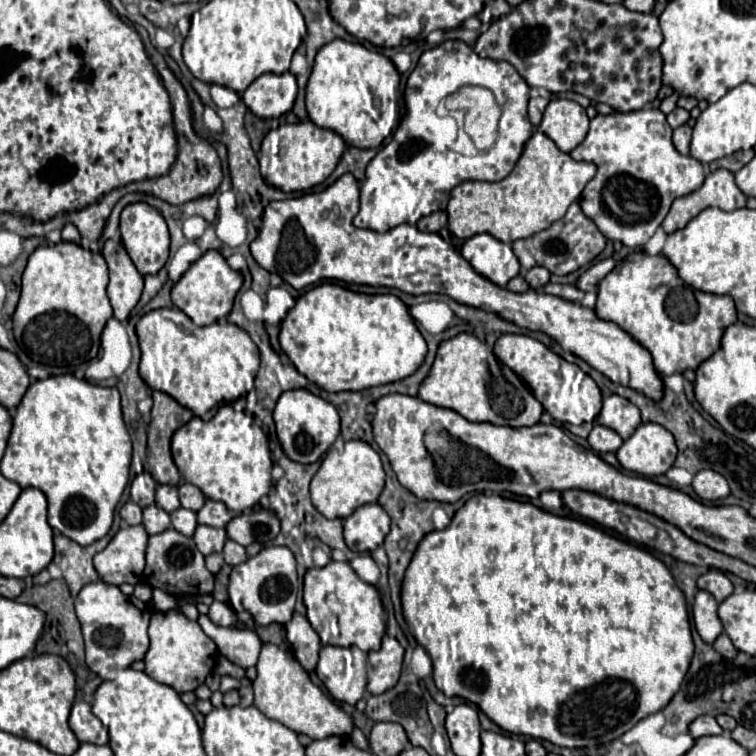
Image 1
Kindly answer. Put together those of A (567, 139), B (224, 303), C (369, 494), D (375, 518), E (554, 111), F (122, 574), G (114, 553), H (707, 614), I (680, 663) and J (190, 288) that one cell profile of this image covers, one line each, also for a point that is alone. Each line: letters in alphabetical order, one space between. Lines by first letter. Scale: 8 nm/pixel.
A E
B J
C
D
F G
H
I

